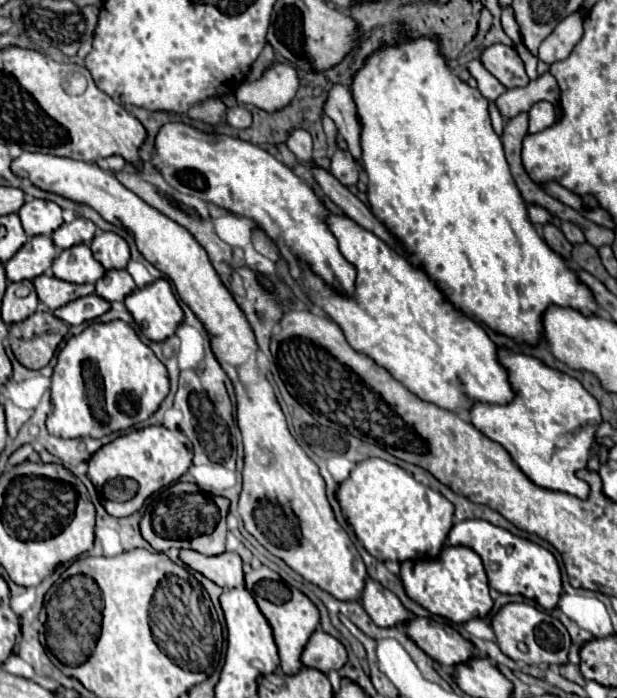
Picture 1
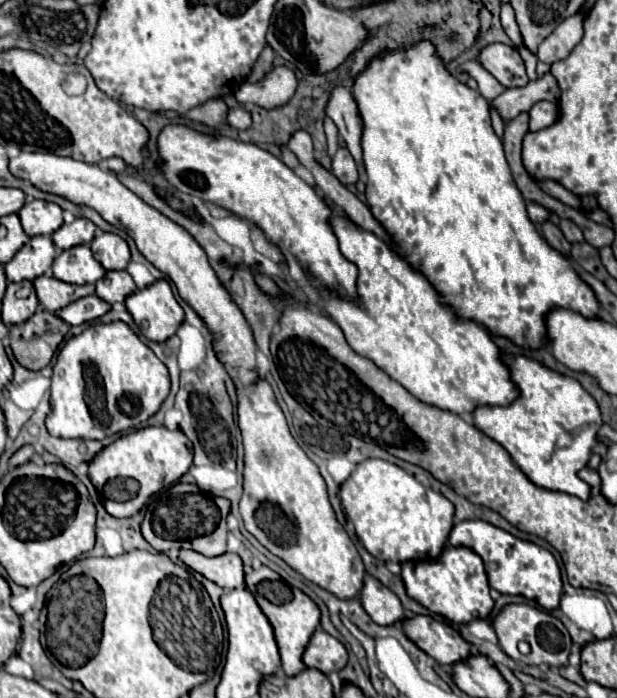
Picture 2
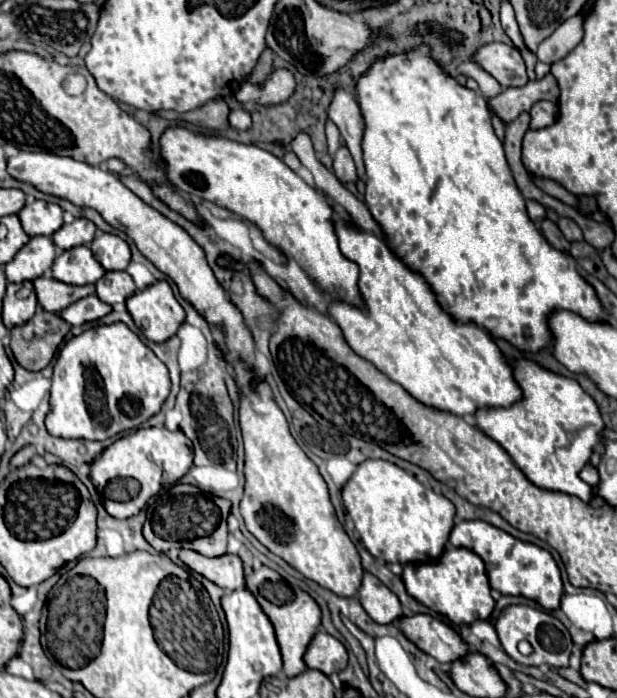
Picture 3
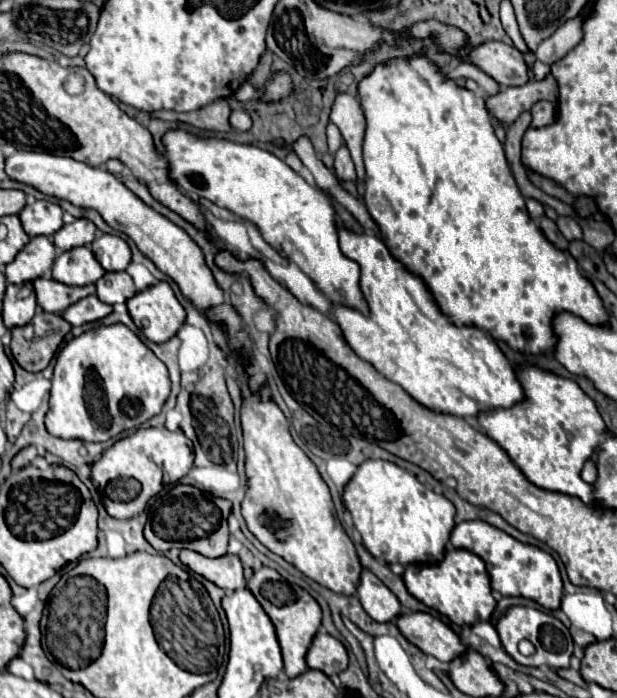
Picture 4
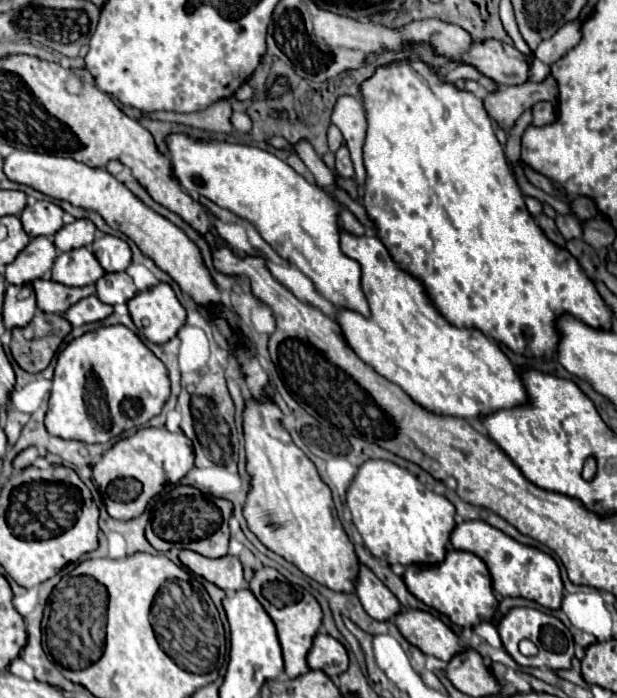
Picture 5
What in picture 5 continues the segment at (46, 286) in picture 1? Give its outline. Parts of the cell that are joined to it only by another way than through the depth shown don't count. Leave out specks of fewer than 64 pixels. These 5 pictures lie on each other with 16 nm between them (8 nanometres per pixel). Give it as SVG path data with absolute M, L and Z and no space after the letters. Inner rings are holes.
M40 278L32 286L36 294L36 306L46 314L64 314L72 304L96 292L96 286L64 288L64 284L56 284L48 278Z

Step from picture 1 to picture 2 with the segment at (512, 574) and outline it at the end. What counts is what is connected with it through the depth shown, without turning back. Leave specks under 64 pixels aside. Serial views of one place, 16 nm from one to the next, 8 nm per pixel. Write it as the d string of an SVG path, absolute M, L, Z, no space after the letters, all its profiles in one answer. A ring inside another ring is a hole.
M462 520L454 524L450 532L452 546L464 546L476 552L486 566L488 582L494 590L500 594L514 594L514 596L526 596L530 600L536 600L542 608L554 610L560 604L562 596L562 580L560 580L560 568L554 560L554 556L532 542L520 540L512 534L508 534L502 528L496 528L484 520Z

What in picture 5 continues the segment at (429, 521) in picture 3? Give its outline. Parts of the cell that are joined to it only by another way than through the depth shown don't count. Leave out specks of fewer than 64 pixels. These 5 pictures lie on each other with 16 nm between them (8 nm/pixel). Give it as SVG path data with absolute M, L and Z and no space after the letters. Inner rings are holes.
M368 460L358 468L346 494L352 522L366 548L388 564L438 564L446 558L450 534L456 526L452 502L428 490L406 468L388 460Z

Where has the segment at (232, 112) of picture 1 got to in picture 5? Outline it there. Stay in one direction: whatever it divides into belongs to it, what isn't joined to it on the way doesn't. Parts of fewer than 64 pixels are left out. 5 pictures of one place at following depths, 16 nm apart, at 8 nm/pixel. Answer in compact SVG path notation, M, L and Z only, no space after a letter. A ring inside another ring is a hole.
M234 112L232 114L232 124L240 134L248 134L252 130L252 122L246 112Z

